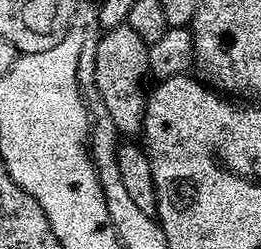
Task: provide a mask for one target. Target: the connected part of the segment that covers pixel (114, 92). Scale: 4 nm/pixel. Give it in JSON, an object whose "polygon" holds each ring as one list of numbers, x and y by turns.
{"polygon":[[125,23,106,30,97,43,95,56,97,91,101,95,101,103,105,103,105,111,109,111,109,119,113,119,116,134,127,139,143,132,148,95,148,90,143,89,143,84,149,81,151,72,147,46,141,35,137,35,137,31,133,31,133,27]]}

